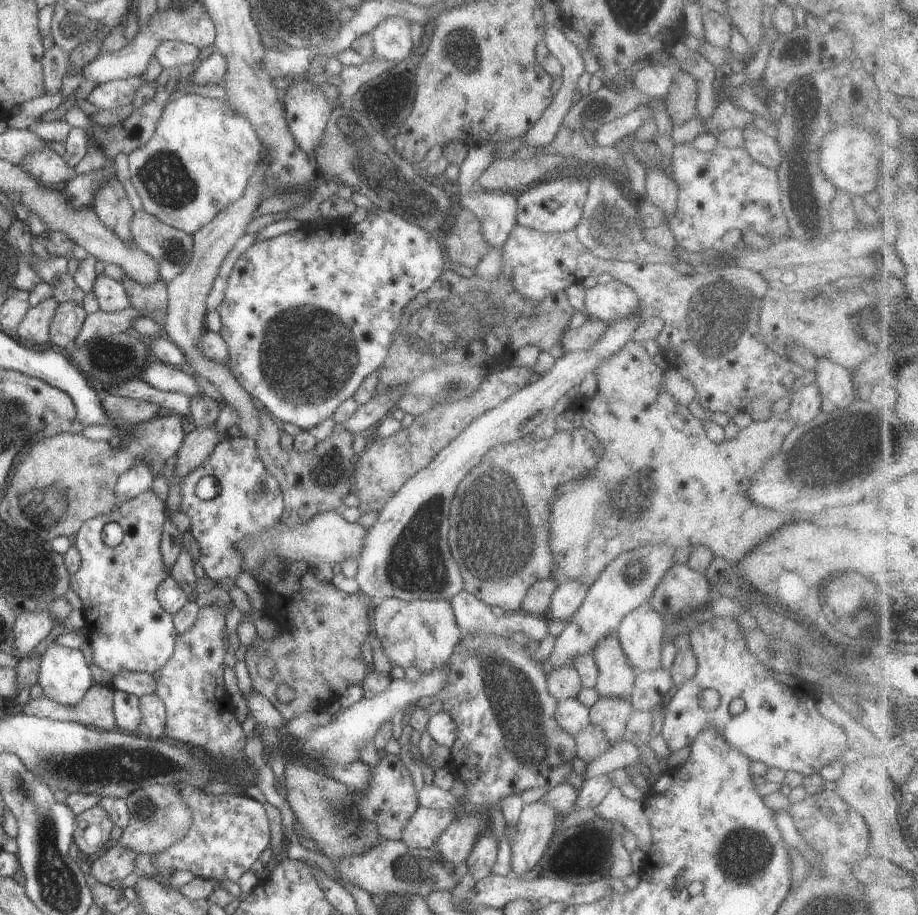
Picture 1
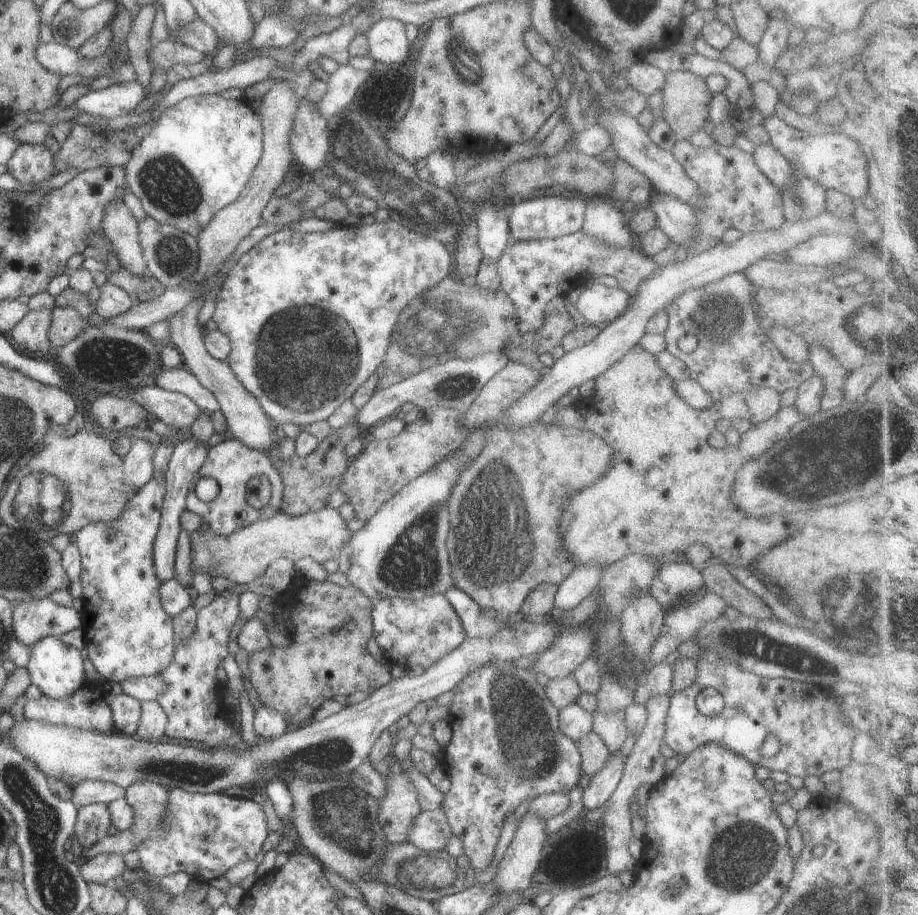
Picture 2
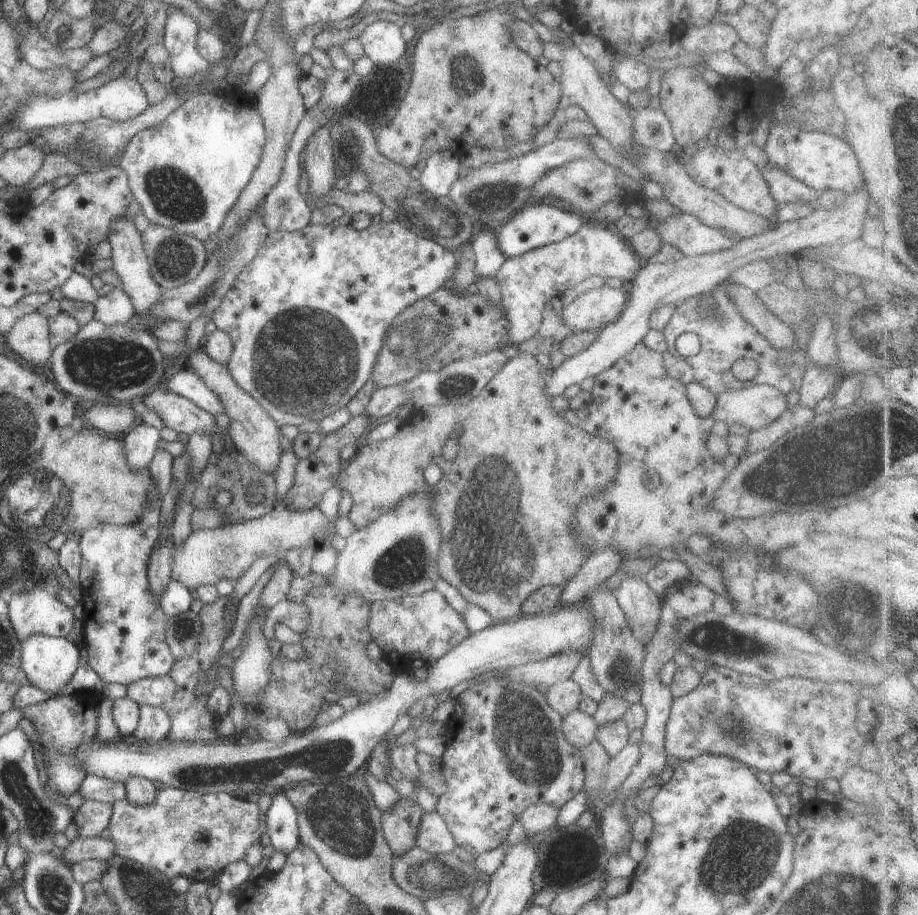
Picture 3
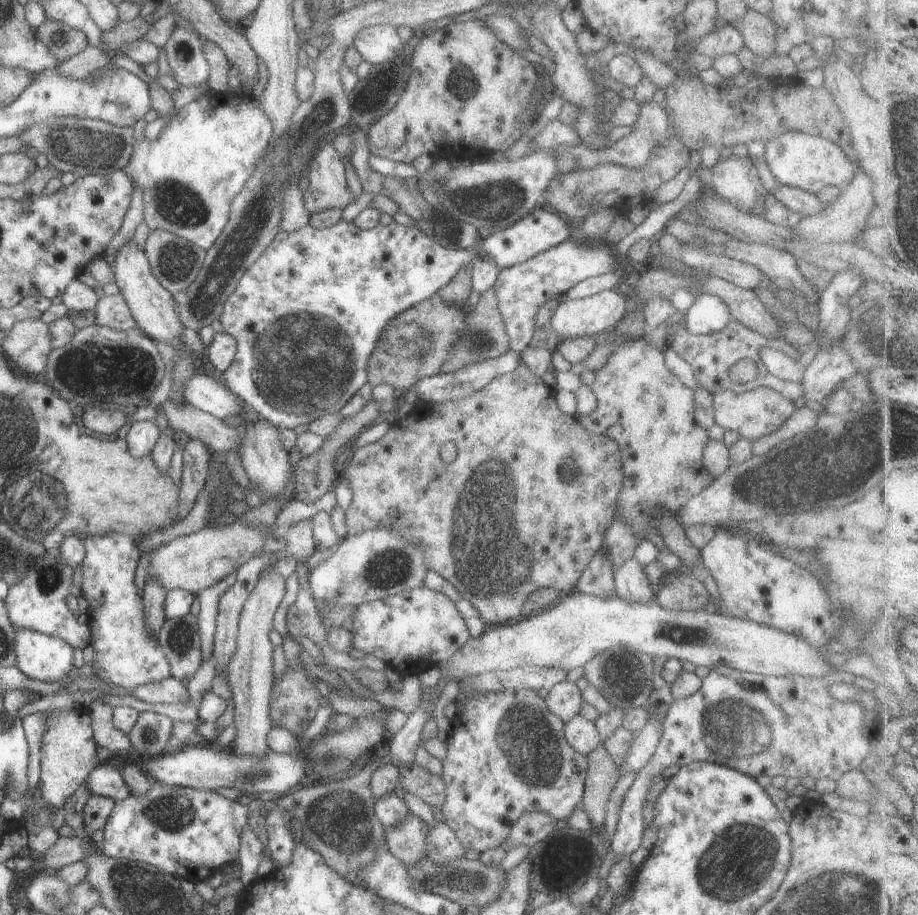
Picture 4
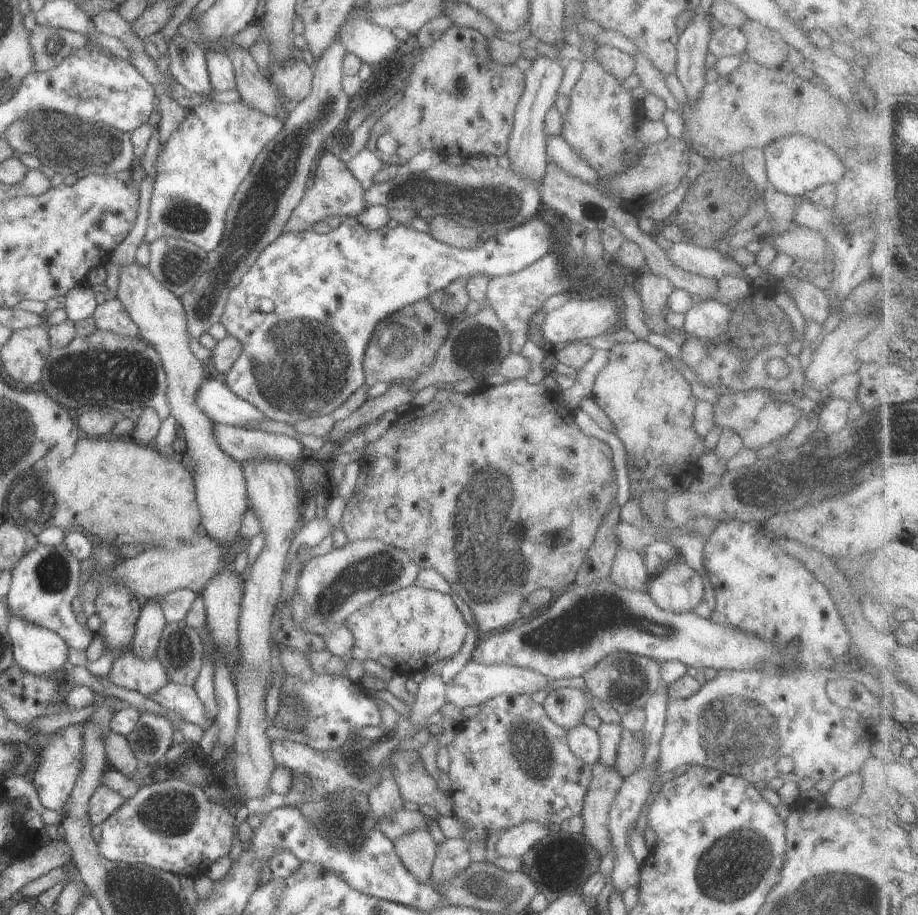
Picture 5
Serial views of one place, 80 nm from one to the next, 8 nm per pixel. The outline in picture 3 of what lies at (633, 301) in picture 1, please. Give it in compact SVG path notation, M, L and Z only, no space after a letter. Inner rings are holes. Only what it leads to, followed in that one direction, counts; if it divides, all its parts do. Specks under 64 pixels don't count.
M603 284L575 296L568 306L562 308L559 320L568 332L599 330L619 316L626 301L627 294L622 288Z

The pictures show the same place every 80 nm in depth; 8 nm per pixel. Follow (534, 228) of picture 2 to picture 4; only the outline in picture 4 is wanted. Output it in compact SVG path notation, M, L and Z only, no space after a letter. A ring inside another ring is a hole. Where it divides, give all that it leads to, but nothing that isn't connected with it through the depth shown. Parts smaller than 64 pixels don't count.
M543 206L531 209L524 217L515 221L511 226L503 230L489 234L489 236L479 239L474 248L454 250L444 248L437 244L432 234L421 232L416 226L405 226L399 223L377 224L370 229L360 229L355 227L352 222L339 221L333 226L324 229L314 229L308 224L291 232L277 231L271 242L267 243L265 250L261 252L259 258L247 267L247 270L236 282L231 294L226 296L222 311L219 313L218 320L221 324L222 332L230 334L235 339L236 351L231 364L223 371L225 386L231 394L238 396L245 405L258 412L261 417L280 429L291 429L298 424L310 423L316 418L329 413L337 413L340 408L355 394L356 390L363 386L367 381L366 362L372 353L380 332L387 321L390 321L396 314L403 312L407 307L422 301L424 298L435 294L442 286L445 286L461 268L469 268L469 264L477 257L489 257L500 269L530 259L534 254L544 251L559 244L565 239L569 239L576 234L571 230L571 226L561 220L563 216L548 212Z

